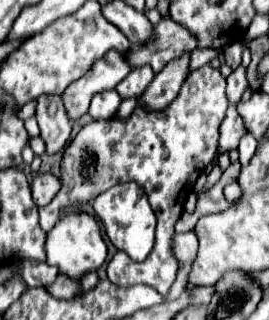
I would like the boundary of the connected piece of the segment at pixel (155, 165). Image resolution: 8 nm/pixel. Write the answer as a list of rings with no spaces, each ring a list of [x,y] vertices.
[[[205,64],[197,70],[193,70],[183,88],[179,90],[177,98],[163,110],[147,110],[145,106],[137,106],[133,110],[131,116],[127,118],[109,118],[109,120],[93,120],[89,124],[85,124],[79,134],[69,142],[65,154],[63,154],[63,162],[61,162],[61,190],[57,192],[57,196],[51,200],[51,204],[39,208],[41,214],[41,228],[45,232],[49,232],[57,220],[61,218],[63,208],[71,206],[71,204],[85,204],[91,202],[95,196],[99,196],[103,190],[109,190],[115,184],[123,184],[123,182],[137,182],[147,198],[151,208],[155,210],[157,216],[157,240],[155,240],[155,248],[153,252],[147,256],[147,260],[143,262],[133,262],[125,252],[117,252],[113,256],[113,260],[107,266],[107,276],[113,284],[117,286],[135,286],[135,284],[147,284],[153,286],[163,300],[167,300],[169,288],[175,282],[177,276],[177,260],[171,254],[171,238],[173,238],[173,226],[175,222],[181,218],[183,214],[183,202],[185,198],[193,192],[193,186],[197,182],[197,178],[201,176],[201,172],[205,170],[205,166],[213,160],[215,152],[217,152],[217,142],[219,142],[219,124],[225,118],[225,110],[227,110],[227,96],[223,94],[225,90],[225,78],[219,72],[219,68],[213,68],[211,64]]]

